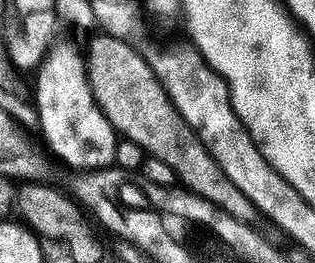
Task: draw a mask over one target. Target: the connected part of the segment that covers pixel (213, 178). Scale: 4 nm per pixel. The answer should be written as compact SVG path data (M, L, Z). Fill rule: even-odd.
M98 33L90 43L90 52L85 52L91 93L104 117L122 139L131 139L143 148L147 156L164 161L181 186L215 203L241 223L253 224L260 212L248 201L248 197L244 197L244 193L240 193L240 189L236 189L236 185L232 185L232 181L228 181L220 165L216 165L205 145L173 107L147 60L142 60L130 47L133 46L125 40Z

